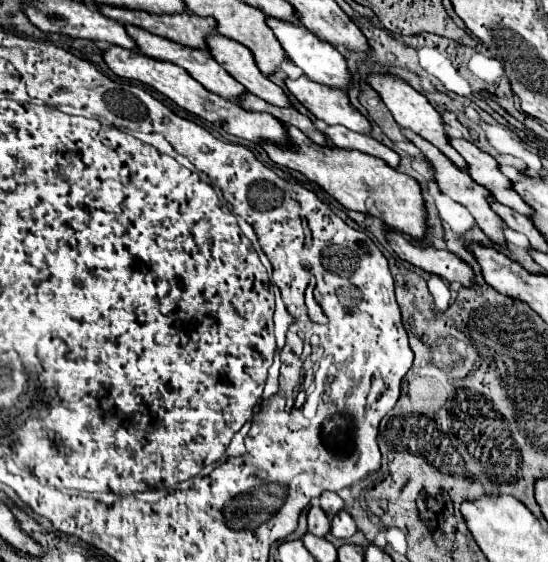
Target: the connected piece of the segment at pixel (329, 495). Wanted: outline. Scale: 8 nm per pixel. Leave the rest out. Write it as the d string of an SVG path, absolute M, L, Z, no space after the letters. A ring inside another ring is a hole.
M323 492L319 496L319 506L329 514L329 516L335 516L341 508L343 508L343 500L335 494L335 492Z

